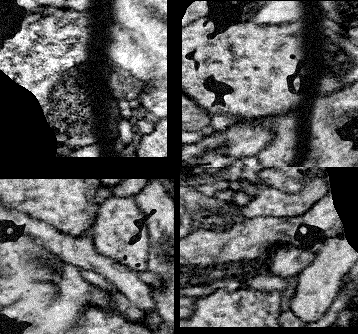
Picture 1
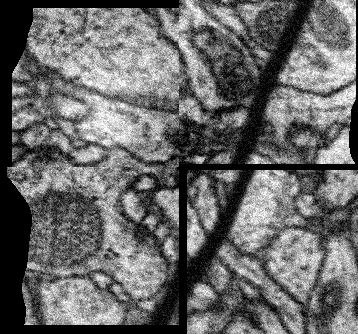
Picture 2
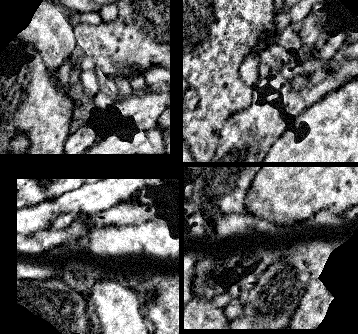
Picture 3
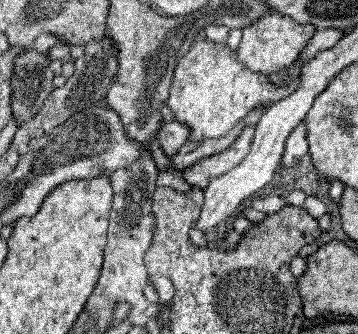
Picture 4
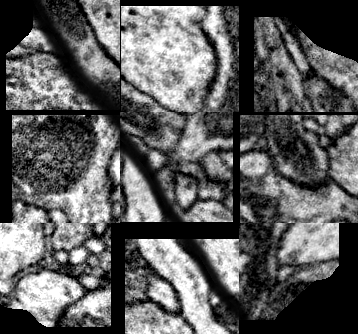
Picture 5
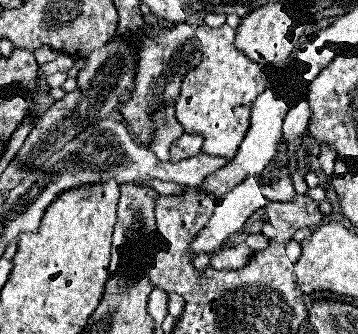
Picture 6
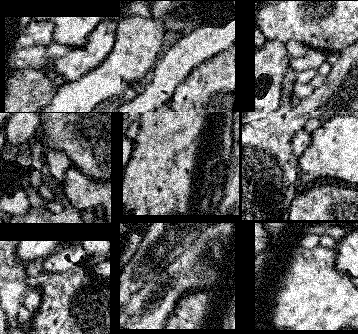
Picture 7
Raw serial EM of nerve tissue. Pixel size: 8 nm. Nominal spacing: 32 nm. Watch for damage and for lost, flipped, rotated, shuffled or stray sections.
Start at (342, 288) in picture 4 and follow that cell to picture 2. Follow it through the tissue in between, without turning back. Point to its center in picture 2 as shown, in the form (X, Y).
(75, 315)

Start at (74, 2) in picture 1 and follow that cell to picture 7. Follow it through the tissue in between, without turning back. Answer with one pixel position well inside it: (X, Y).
(33, 298)

